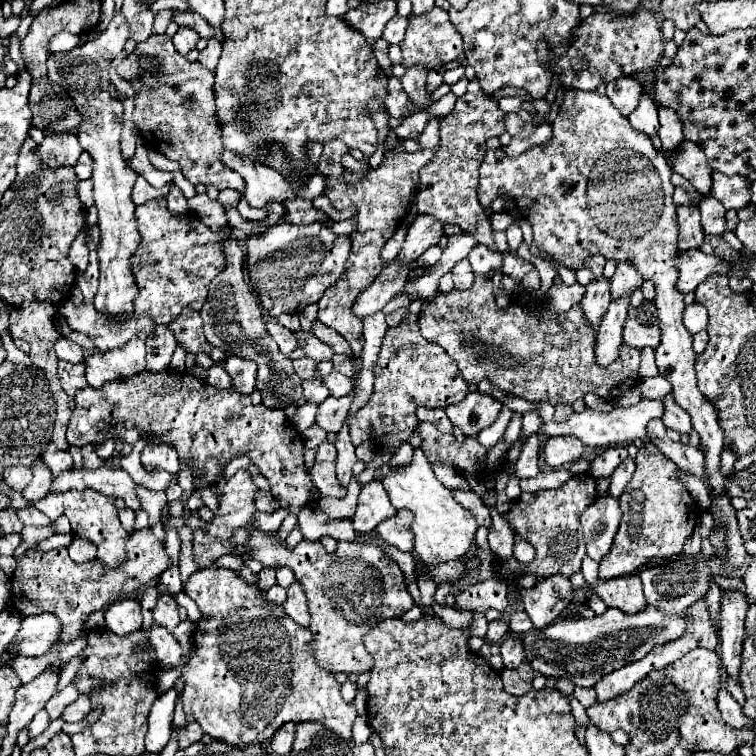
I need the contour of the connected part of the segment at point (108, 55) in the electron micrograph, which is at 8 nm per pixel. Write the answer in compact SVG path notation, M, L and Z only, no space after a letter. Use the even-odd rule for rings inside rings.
M115 12L107 30L93 42L85 42L83 46L71 50L71 52L59 52L51 54L51 60L47 60L47 74L49 80L59 82L75 100L77 110L83 116L83 122L77 128L79 144L85 152L93 156L93 196L95 206L99 212L99 290L93 298L93 304L99 312L111 312L111 314L123 314L133 312L133 300L135 300L135 278L131 276L131 264L129 256L139 244L139 230L135 220L135 204L131 200L131 188L137 180L137 172L133 172L127 162L123 160L119 152L119 120L123 118L123 104L109 96L107 88L111 84L109 78L109 60L115 58L117 52L123 50L125 40L129 38L129 24L123 16L123 12Z

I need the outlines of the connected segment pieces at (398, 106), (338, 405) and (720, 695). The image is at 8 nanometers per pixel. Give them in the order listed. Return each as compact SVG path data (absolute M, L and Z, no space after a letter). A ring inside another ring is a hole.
M389 78L389 88L391 88L391 100L387 100L387 112L395 118L401 118L409 112L409 106L413 104L411 98L407 96L407 92L403 92L401 88L401 80L399 78Z
M353 394L343 396L343 398L339 398L339 400L327 398L327 400L319 406L317 424L319 424L325 432L339 432L339 428L341 428L343 422L345 422L347 410L349 410L349 406L351 406L351 398L353 398Z
M721 686L719 692L717 692L717 706L719 706L723 720L733 728L751 728L753 722L755 722L753 718L743 716L741 706L733 700L733 696L729 694L729 690L725 686Z

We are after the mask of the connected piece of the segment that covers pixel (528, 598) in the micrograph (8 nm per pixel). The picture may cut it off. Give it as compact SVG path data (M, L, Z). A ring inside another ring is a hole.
M549 576L547 580L539 580L529 590L521 588L516 578L507 580L507 584L519 590L525 612L529 614L535 628L545 628L547 624L553 624L569 608L569 602L575 596L569 580L563 576Z

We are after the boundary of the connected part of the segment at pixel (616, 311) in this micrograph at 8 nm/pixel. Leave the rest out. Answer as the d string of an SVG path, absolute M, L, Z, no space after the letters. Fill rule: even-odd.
M619 296L611 300L605 316L601 318L599 330L597 330L597 364L611 364L617 354L619 346L623 342L623 324L627 318L627 308L631 304L629 296Z

